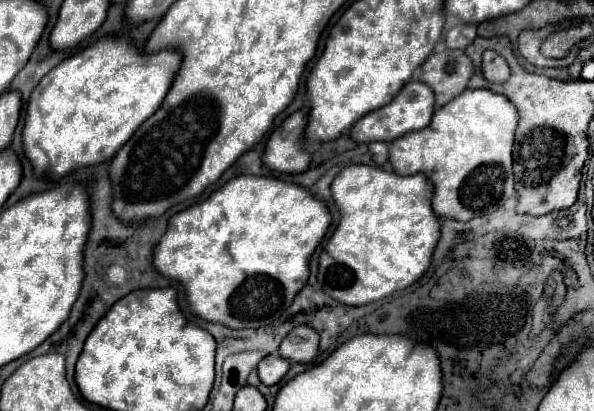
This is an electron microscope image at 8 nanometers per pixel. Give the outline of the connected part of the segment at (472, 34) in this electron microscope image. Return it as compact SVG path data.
M459 23L445 33L445 47L447 49L465 49L475 37L477 37L477 27L475 25Z

